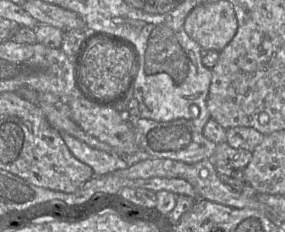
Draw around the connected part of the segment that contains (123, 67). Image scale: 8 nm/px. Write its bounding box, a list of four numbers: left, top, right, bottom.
[76,38,135,99]

